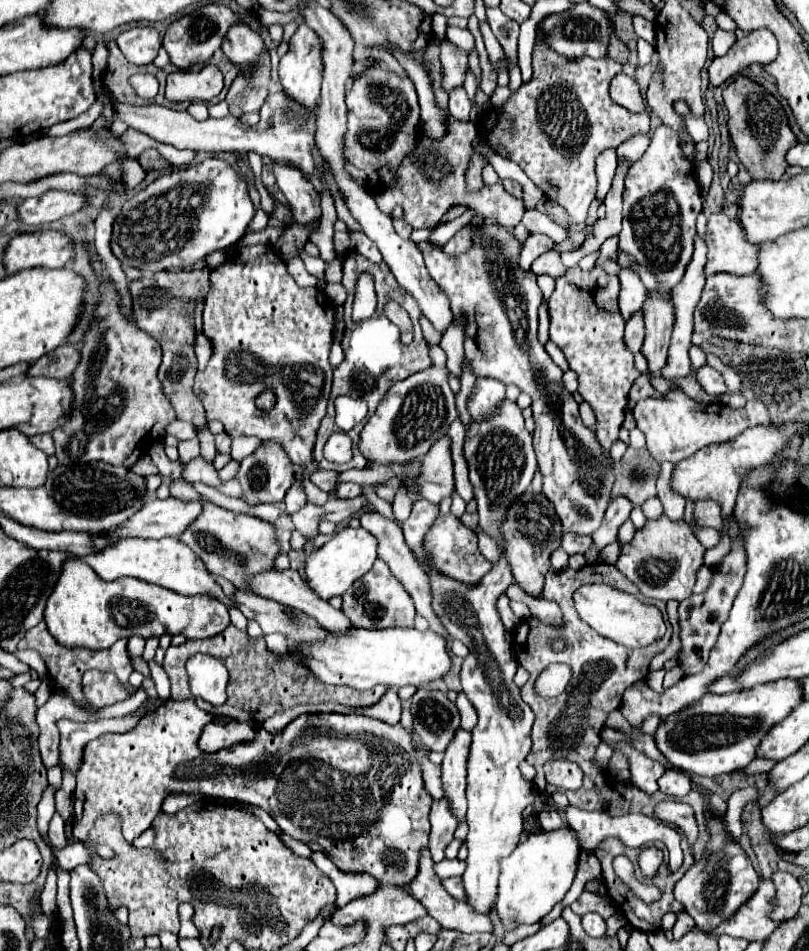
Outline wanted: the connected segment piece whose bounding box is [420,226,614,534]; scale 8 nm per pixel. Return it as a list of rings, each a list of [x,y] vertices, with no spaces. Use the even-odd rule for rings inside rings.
[[[482,226],[474,234],[474,246],[470,252],[460,254],[456,258],[446,256],[442,248],[434,248],[428,242],[420,244],[424,254],[426,268],[430,276],[446,290],[454,316],[464,314],[466,318],[466,360],[476,376],[498,378],[504,384],[516,384],[522,392],[532,396],[532,410],[536,420],[534,432],[534,450],[538,456],[540,472],[544,474],[542,492],[554,504],[558,518],[562,520],[564,532],[576,534],[592,534],[602,524],[604,512],[610,502],[610,492],[614,484],[612,462],[610,456],[602,452],[600,444],[592,430],[588,430],[578,414],[578,404],[574,396],[562,386],[562,370],[554,366],[554,360],[546,354],[544,346],[538,342],[538,306],[542,304],[542,292],[536,284],[536,276],[528,270],[522,272],[518,268],[520,256],[520,242],[512,238],[512,232],[504,226]]]

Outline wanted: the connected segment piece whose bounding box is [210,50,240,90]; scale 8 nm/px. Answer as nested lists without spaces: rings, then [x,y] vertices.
[[[216,50],[216,52],[214,52],[214,56],[210,58],[210,64],[216,64],[216,66],[222,70],[222,74],[224,74],[224,88],[228,90],[228,86],[230,86],[232,80],[234,80],[234,74],[240,72],[238,66],[234,66],[234,64],[224,56],[222,50]]]

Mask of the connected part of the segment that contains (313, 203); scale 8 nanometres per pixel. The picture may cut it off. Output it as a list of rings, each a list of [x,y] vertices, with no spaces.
[[[274,164],[276,182],[288,200],[294,222],[306,226],[320,220],[322,216],[320,196],[314,192],[310,182],[298,170],[286,170],[286,168],[276,170],[276,166],[280,164]]]

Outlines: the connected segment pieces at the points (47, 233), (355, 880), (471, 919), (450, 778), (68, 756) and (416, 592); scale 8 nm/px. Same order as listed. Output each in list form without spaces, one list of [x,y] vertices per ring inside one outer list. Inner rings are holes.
[[[40,230],[14,236],[8,242],[2,260],[8,276],[36,266],[64,268],[72,260],[70,236],[56,230]]]
[[[314,852],[312,862],[334,882],[334,886],[338,890],[338,898],[336,898],[338,908],[342,908],[342,904],[346,904],[358,896],[366,896],[366,894],[372,894],[374,890],[378,890],[378,882],[374,882],[374,878],[370,878],[370,874],[342,872],[322,852]]]
[[[428,850],[422,852],[422,858],[420,858],[420,862],[418,862],[418,878],[414,878],[414,882],[410,882],[410,896],[412,896],[412,898],[418,898],[418,902],[422,902],[422,906],[426,908],[426,912],[428,912],[442,928],[458,930],[458,932],[466,932],[466,934],[472,934],[472,932],[488,932],[488,934],[492,934],[492,932],[494,932],[494,924],[492,924],[492,920],[490,920],[488,916],[474,914],[466,902],[460,902],[460,900],[452,898],[452,896],[442,888],[440,878],[434,874],[434,862],[432,862]]]
[[[458,730],[448,750],[444,752],[442,762],[442,788],[444,796],[450,798],[450,810],[458,822],[466,818],[466,758],[470,750],[472,734],[466,730]]]
[[[158,698],[154,704],[150,704],[150,708],[142,714],[128,714],[122,718],[100,718],[94,722],[72,722],[72,720],[60,720],[58,722],[58,730],[60,730],[60,760],[64,770],[76,774],[78,766],[82,764],[82,750],[86,746],[86,742],[100,738],[102,734],[124,734],[130,732],[134,726],[138,726],[138,722],[148,716],[154,714],[154,710],[158,710],[160,706],[164,706],[166,700]]]
[[[366,512],[366,514],[362,514],[362,516],[360,516],[360,524],[362,524],[364,530],[368,530],[368,532],[378,540],[378,556],[390,566],[392,574],[404,584],[406,592],[412,596],[412,600],[414,600],[414,604],[416,604],[416,612],[428,620],[430,628],[432,628],[436,634],[442,634],[442,638],[450,640],[448,630],[442,626],[442,622],[438,620],[438,616],[436,616],[434,610],[432,610],[432,594],[430,594],[428,576],[426,576],[426,572],[418,566],[418,562],[414,560],[410,548],[406,546],[404,536],[402,536],[402,530],[400,530],[394,522],[390,522],[390,520],[384,518],[382,514],[378,514],[378,512]]]

